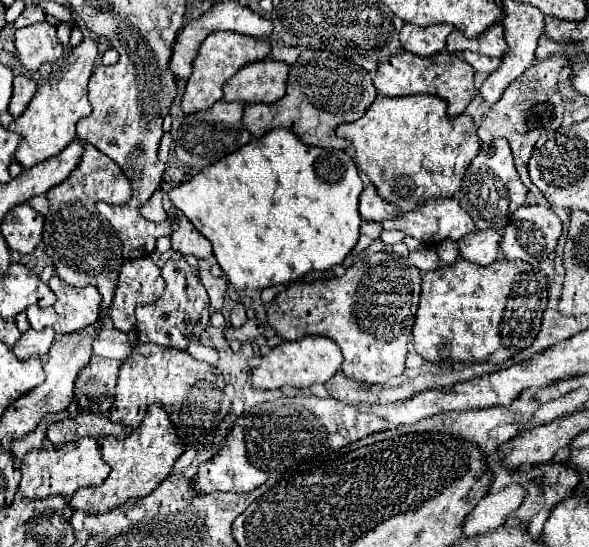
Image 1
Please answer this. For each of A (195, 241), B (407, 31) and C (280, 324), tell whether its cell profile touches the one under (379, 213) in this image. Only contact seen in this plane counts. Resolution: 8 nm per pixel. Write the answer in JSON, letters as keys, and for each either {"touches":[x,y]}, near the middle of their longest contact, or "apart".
{"A":"apart","B":"apart","C":"apart"}

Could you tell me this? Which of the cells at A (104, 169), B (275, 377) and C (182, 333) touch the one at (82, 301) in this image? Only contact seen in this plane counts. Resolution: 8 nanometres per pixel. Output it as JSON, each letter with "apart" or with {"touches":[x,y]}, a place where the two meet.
{"A":{"touches":[83,285]},"B":"apart","C":"apart"}

